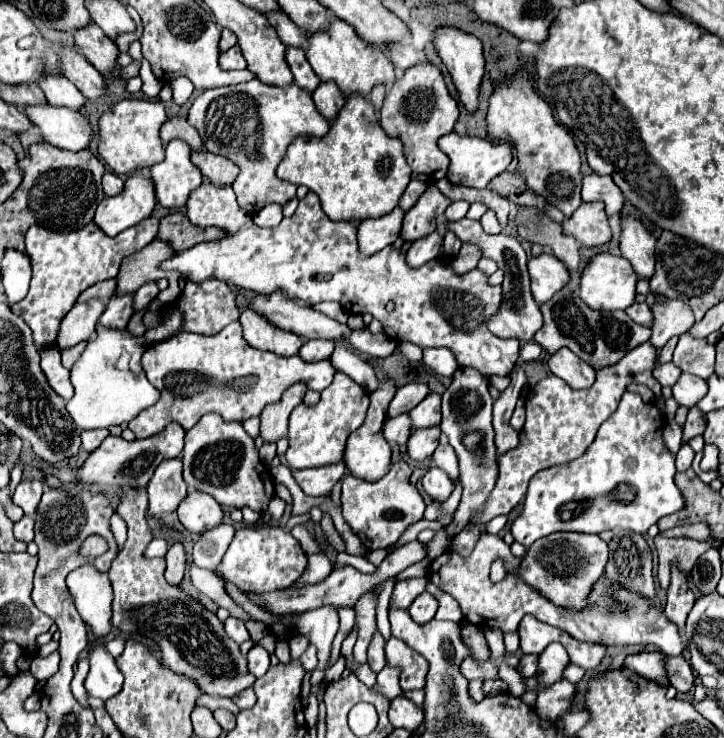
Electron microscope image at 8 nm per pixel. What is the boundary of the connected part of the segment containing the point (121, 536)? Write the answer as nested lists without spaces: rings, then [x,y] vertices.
[[[117,513],[111,517],[111,531],[115,535],[115,541],[119,543],[119,549],[121,549],[121,545],[125,543],[125,537],[127,537],[127,527],[125,527],[123,519]]]

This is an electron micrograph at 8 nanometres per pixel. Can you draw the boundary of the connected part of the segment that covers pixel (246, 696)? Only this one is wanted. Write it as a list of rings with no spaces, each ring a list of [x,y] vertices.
[[[247,687],[247,689],[243,689],[241,693],[237,693],[237,695],[233,697],[233,701],[235,701],[235,705],[237,705],[239,709],[249,709],[249,707],[253,707],[253,705],[255,705],[253,687]]]

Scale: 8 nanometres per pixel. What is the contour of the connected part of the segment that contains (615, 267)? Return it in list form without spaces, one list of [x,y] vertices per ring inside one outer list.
[[[599,253],[583,269],[579,297],[595,311],[625,311],[635,303],[635,283],[635,271],[627,259],[611,253]]]

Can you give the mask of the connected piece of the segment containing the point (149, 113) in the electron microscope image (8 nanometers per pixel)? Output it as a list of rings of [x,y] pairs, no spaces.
[[[125,99],[115,103],[99,119],[99,155],[117,175],[131,175],[133,171],[161,163],[165,147],[159,139],[159,129],[165,121],[165,107],[159,101]]]

